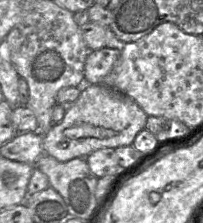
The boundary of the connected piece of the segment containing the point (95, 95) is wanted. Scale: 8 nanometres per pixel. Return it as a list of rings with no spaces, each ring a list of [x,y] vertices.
[[[85,84],[63,120],[43,134],[43,151],[60,162],[67,162],[103,148],[130,146],[137,134],[145,129],[147,118],[142,108],[123,93],[104,85]]]

